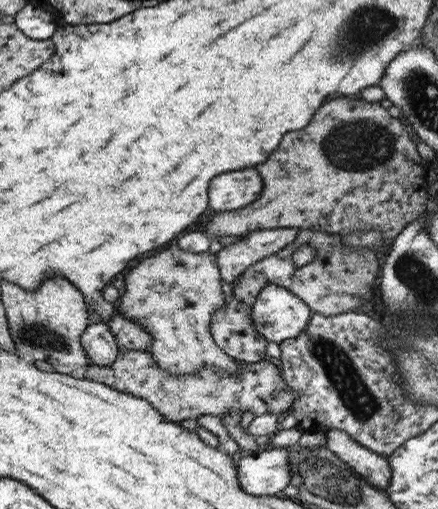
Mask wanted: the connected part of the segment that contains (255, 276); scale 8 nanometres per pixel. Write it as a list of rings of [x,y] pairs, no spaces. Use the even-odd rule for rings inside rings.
[[[298,230],[296,238],[291,243],[288,243],[286,247],[280,249],[274,255],[270,255],[265,259],[258,261],[254,265],[251,265],[244,273],[238,277],[238,280],[232,282],[233,288],[232,296],[228,299],[228,303],[224,308],[218,308],[212,314],[211,323],[211,335],[212,339],[225,352],[232,358],[240,361],[240,363],[251,364],[259,362],[267,358],[266,345],[269,341],[266,336],[258,333],[256,325],[252,323],[252,307],[255,305],[256,299],[259,297],[260,291],[268,285],[268,283],[274,283],[278,287],[284,287],[288,291],[295,292],[301,300],[306,303],[310,302],[310,307],[315,313],[320,315],[340,315],[340,313],[353,312],[354,309],[358,309],[360,305],[364,305],[366,301],[370,301],[372,298],[372,291],[378,285],[378,271],[380,271],[380,265],[378,264],[376,251],[370,249],[353,249],[348,245],[345,245],[340,234],[329,234],[321,231],[314,230]],[[304,243],[310,243],[312,248],[316,250],[316,256],[310,263],[301,266],[300,263],[296,263],[296,251],[300,251],[300,247],[304,247]]]

